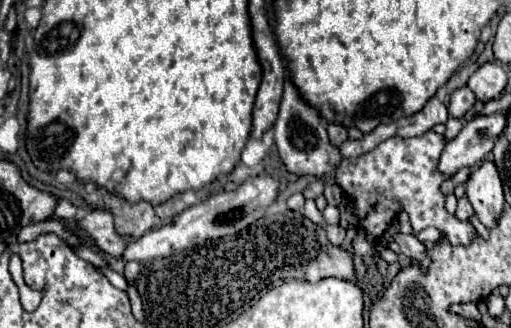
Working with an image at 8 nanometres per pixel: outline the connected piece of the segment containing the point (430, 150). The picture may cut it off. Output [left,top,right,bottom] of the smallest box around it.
[337,132,475,244]

